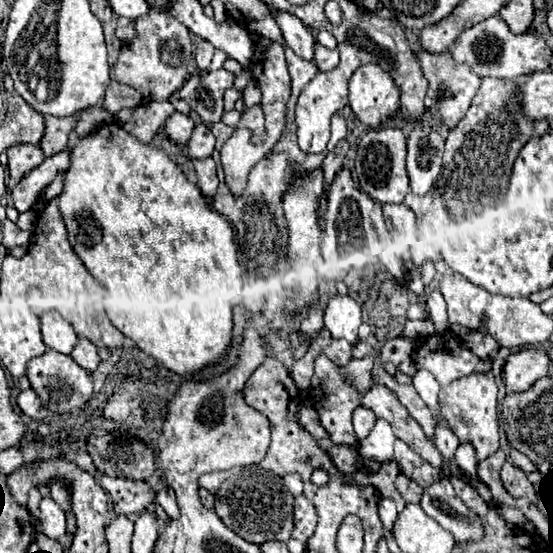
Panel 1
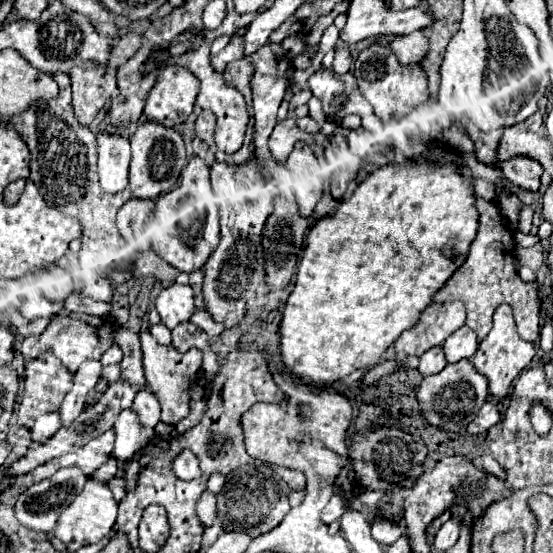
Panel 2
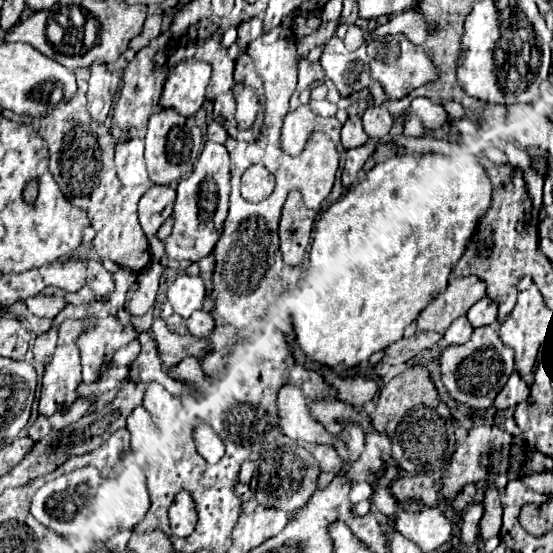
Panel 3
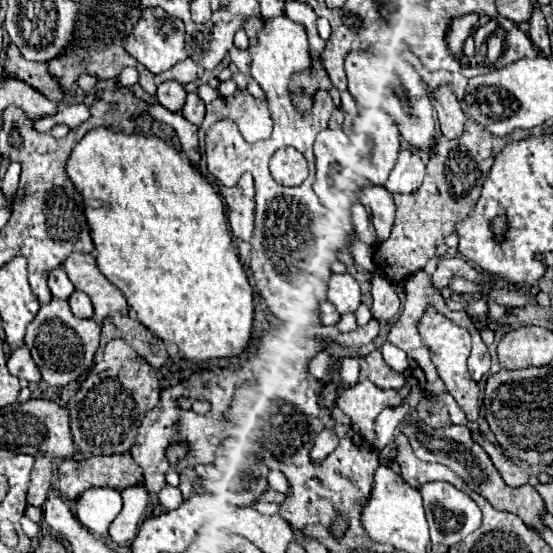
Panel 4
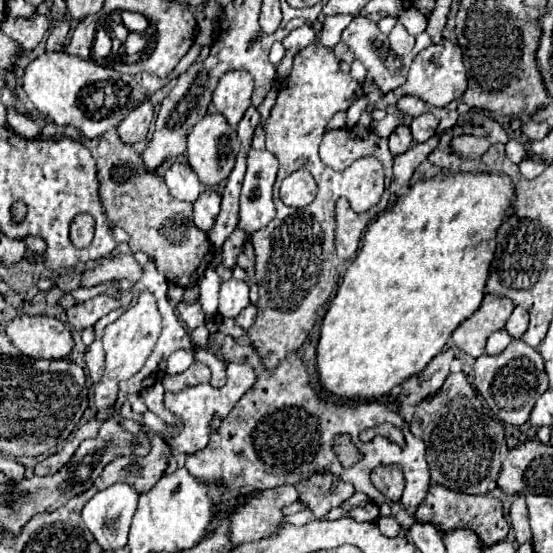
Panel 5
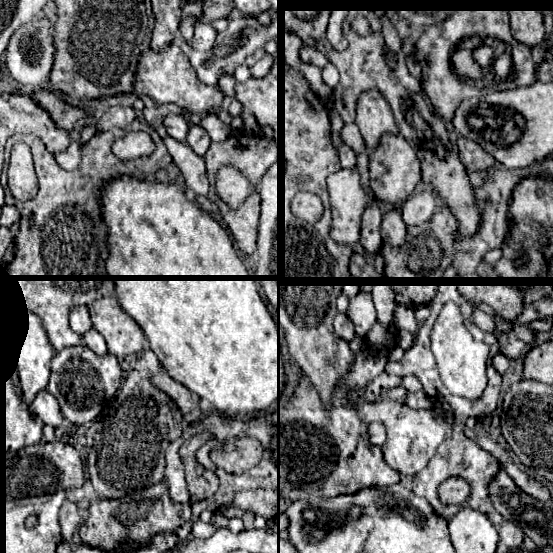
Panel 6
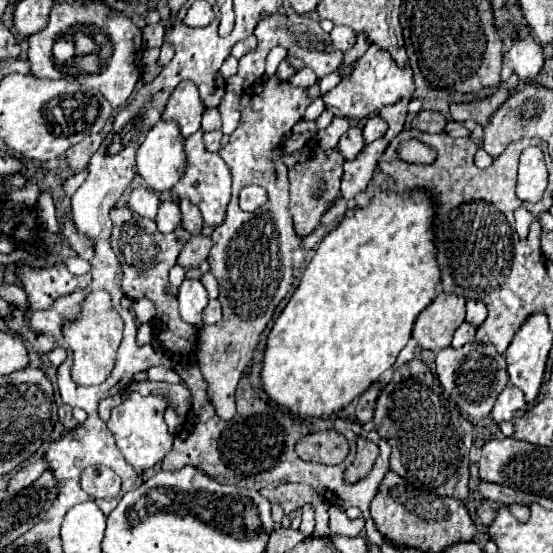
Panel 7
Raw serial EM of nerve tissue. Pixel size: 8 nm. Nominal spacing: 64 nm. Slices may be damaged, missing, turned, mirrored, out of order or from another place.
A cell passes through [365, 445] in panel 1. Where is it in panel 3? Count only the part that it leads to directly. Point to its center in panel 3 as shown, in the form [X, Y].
[140, 424]

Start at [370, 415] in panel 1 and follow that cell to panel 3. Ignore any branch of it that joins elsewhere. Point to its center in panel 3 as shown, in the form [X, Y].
[160, 405]

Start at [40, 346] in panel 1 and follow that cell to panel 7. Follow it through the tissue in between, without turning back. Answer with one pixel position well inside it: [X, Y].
[527, 359]

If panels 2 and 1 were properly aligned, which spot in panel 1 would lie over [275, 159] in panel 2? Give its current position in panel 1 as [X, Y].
[264, 154]

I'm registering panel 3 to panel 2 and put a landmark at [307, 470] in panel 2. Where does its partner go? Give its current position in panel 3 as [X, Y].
[336, 448]

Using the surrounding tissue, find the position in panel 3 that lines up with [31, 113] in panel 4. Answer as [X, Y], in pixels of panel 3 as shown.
[523, 139]

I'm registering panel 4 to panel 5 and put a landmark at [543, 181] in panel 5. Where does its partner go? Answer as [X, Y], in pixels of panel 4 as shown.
[48, 138]

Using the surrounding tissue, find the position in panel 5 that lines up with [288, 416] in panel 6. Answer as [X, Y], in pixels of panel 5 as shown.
[301, 401]

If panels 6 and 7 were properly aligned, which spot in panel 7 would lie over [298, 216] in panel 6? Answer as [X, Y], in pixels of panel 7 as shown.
[262, 205]

